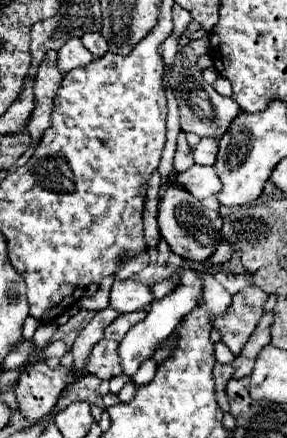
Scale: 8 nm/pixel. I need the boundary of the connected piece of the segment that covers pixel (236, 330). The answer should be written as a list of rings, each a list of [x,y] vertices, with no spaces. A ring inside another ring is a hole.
[[[245,287],[237,295],[233,295],[233,303],[223,315],[215,315],[211,319],[213,329],[219,331],[221,341],[233,355],[239,355],[253,329],[257,327],[263,305],[267,301],[267,293],[259,287]]]

